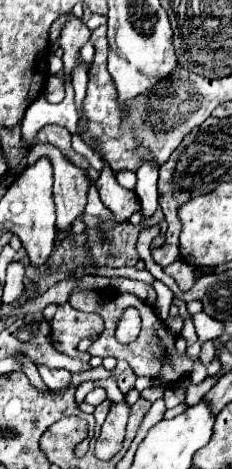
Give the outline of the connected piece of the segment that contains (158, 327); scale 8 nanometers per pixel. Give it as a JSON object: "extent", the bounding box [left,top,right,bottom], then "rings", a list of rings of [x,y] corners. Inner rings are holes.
{"extent":[69,289,192,383],"rings":[[[76,289],[72,296],[70,297],[69,303],[77,310],[84,312],[96,312],[102,319],[104,319],[104,331],[102,335],[90,345],[88,353],[90,355],[98,355],[98,357],[116,357],[116,359],[124,359],[130,363],[130,367],[134,369],[136,375],[140,377],[164,377],[168,383],[174,383],[178,381],[180,377],[184,375],[190,375],[192,371],[192,359],[188,355],[180,355],[174,347],[174,339],[172,335],[166,331],[166,325],[156,317],[152,305],[140,301],[136,295],[130,295],[130,293],[120,293],[120,295],[114,295],[110,297],[108,301],[100,302],[99,301],[100,290],[82,290]],[[134,305],[140,315],[142,315],[142,331],[138,335],[138,339],[134,343],[128,343],[128,345],[122,345],[114,339],[114,327],[116,327],[116,321],[118,317],[122,315],[122,309]]]}

